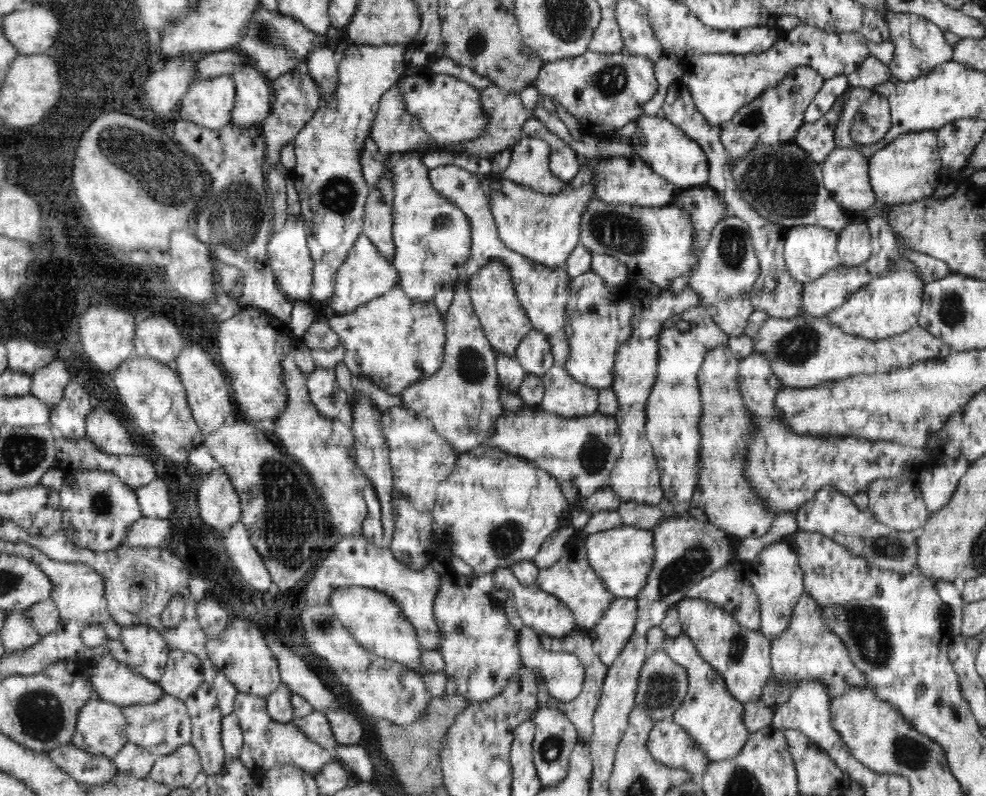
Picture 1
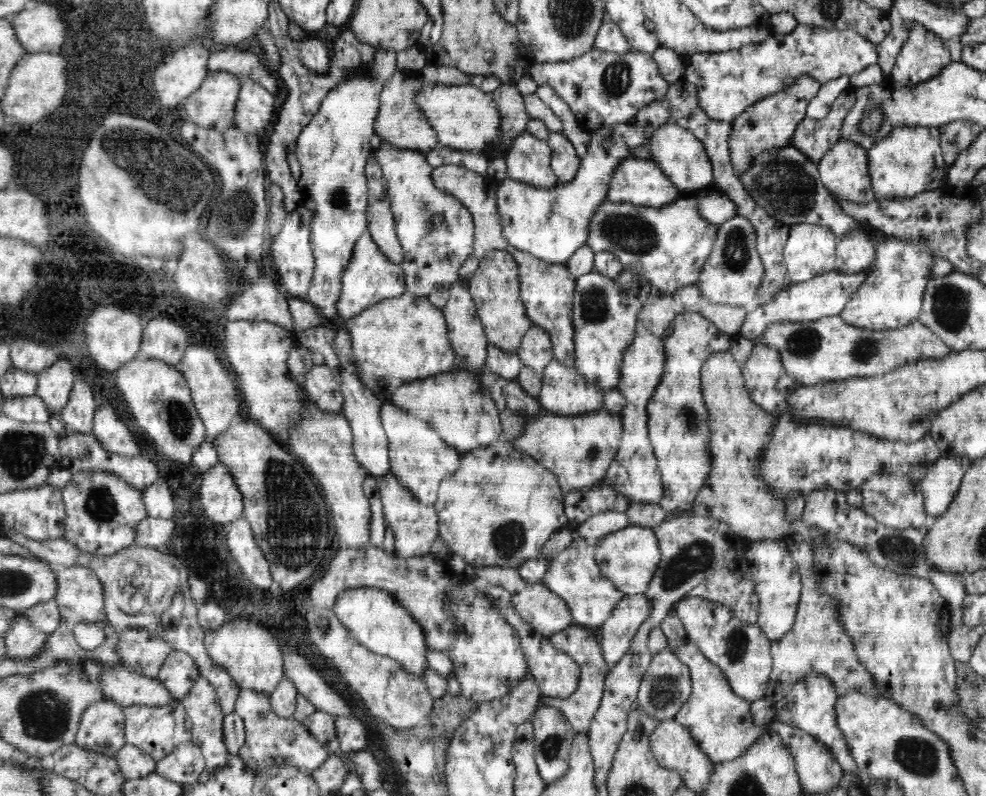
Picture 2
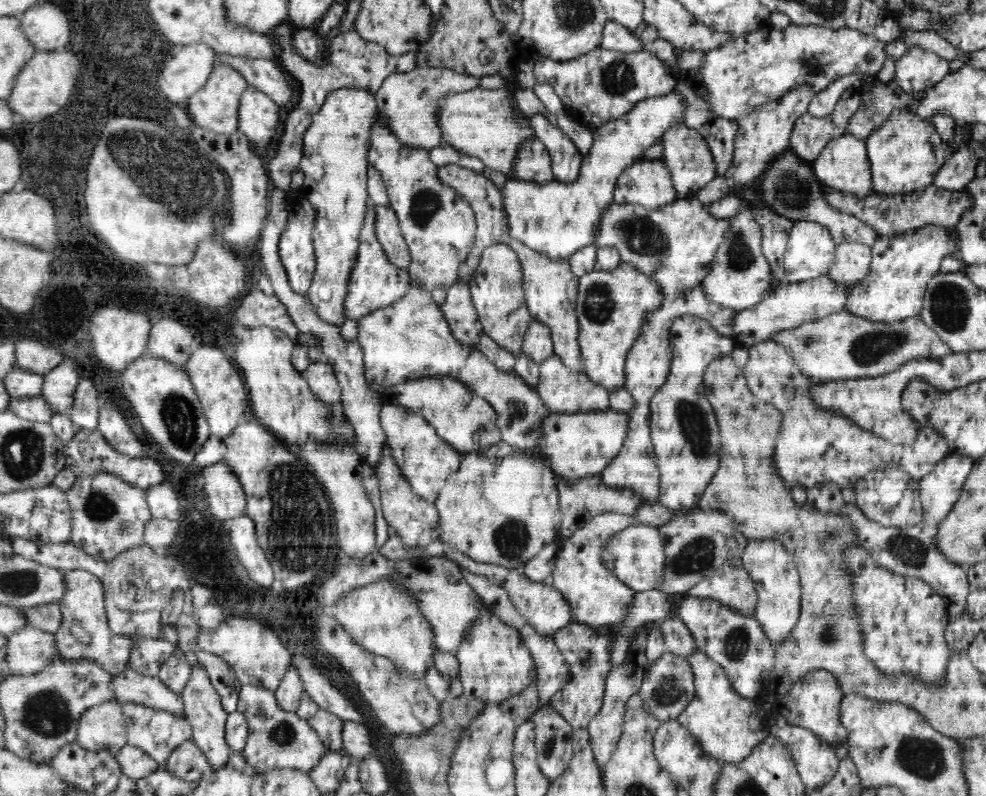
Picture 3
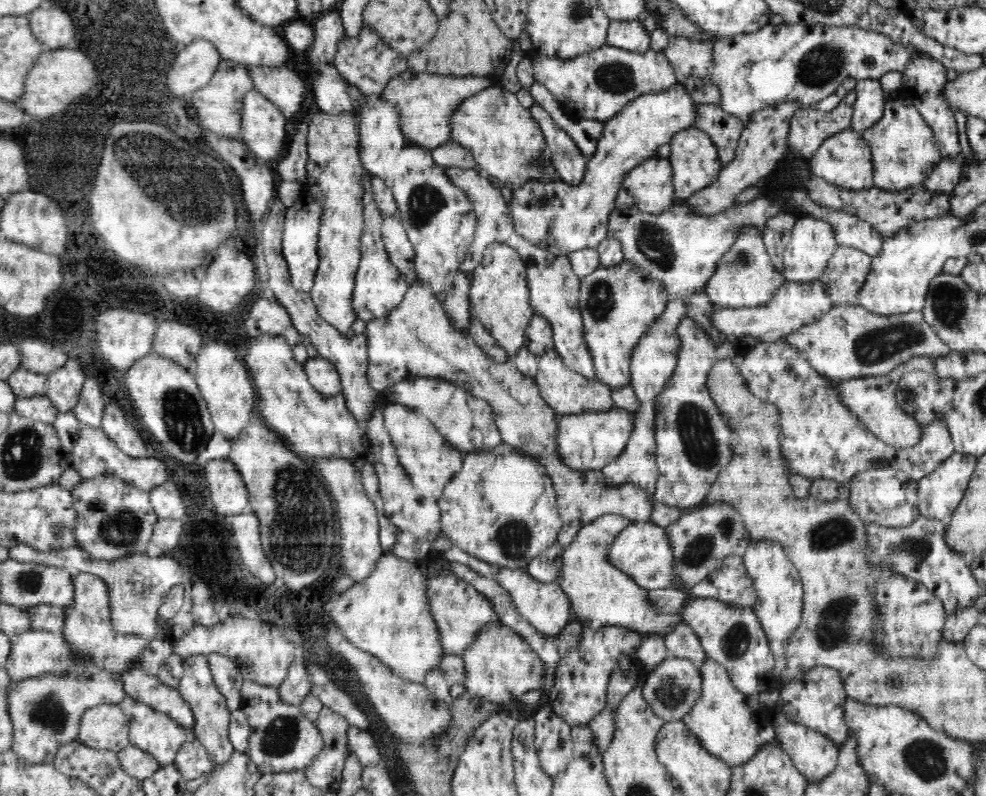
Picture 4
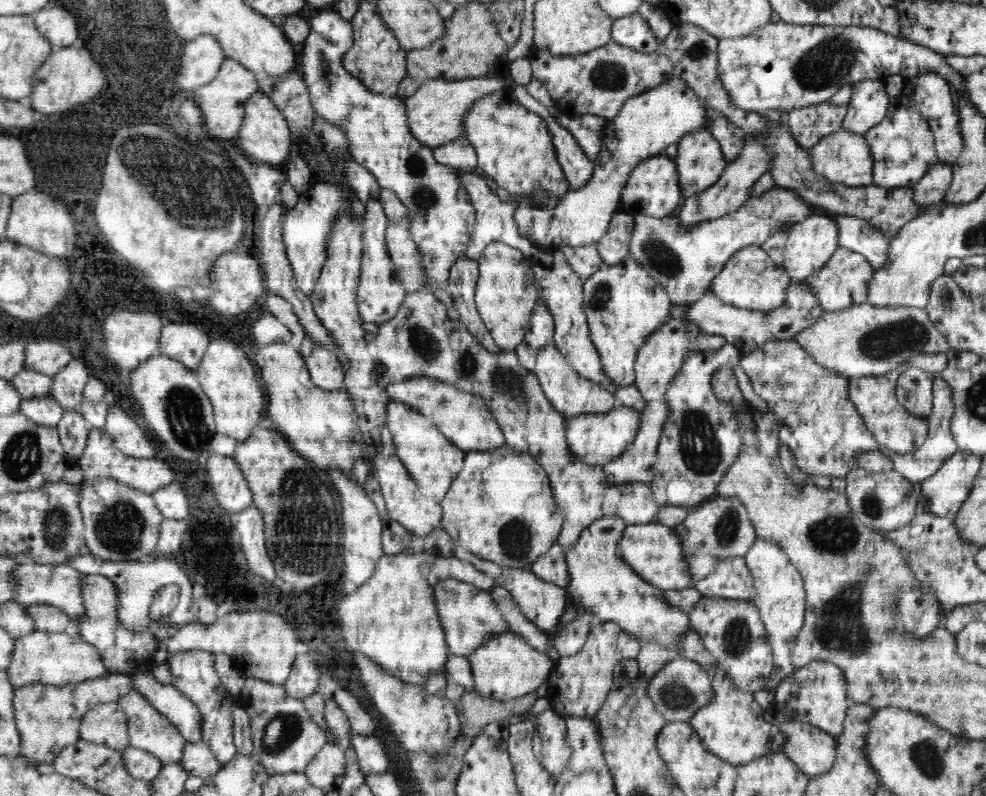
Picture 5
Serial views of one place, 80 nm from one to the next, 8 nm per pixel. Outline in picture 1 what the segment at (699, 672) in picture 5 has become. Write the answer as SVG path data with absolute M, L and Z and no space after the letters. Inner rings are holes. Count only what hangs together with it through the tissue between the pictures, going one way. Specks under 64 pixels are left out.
M663 649L649 652L645 665L639 674L635 705L650 716L654 722L672 719L678 707L684 702L688 692L688 677L686 669L680 666Z

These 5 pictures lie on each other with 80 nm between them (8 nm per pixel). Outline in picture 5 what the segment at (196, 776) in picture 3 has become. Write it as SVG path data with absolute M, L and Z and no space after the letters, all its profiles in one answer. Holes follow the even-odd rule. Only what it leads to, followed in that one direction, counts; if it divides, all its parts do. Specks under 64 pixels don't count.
M205 743L187 744L180 763L189 776L202 777L204 780L214 778L224 765L218 762L214 753Z

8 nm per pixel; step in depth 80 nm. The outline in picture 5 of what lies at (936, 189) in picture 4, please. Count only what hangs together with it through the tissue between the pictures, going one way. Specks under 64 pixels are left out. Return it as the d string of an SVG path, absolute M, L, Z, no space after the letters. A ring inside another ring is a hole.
M940 163L934 165L911 187L912 202L918 207L938 205L938 202L944 200L950 182L952 182L950 166Z

